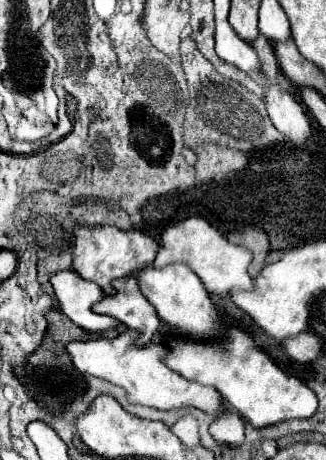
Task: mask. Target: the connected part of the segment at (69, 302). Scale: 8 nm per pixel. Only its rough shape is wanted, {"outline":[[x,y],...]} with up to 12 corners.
{"outline":[[73,270],[51,278],[61,312],[93,334],[125,326],[93,312],[105,298],[97,284]]}

